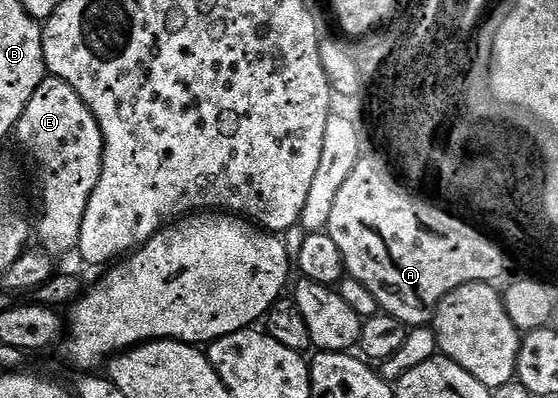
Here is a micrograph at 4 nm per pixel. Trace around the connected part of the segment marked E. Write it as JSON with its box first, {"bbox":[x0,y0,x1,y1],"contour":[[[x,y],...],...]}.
{"bbox":[16,75,104,258],"contour":[[[47,75],[40,86],[36,86],[32,102],[28,102],[24,114],[18,119],[16,140],[17,136],[23,150],[34,159],[38,167],[38,184],[42,187],[42,217],[36,220],[37,243],[56,258],[61,258],[65,252],[73,253],[78,246],[84,210],[88,210],[88,198],[92,198],[92,190],[96,190],[102,173],[104,138],[100,134],[100,126],[92,110],[88,110],[84,98],[80,98],[80,94],[76,94],[68,82]]]}

